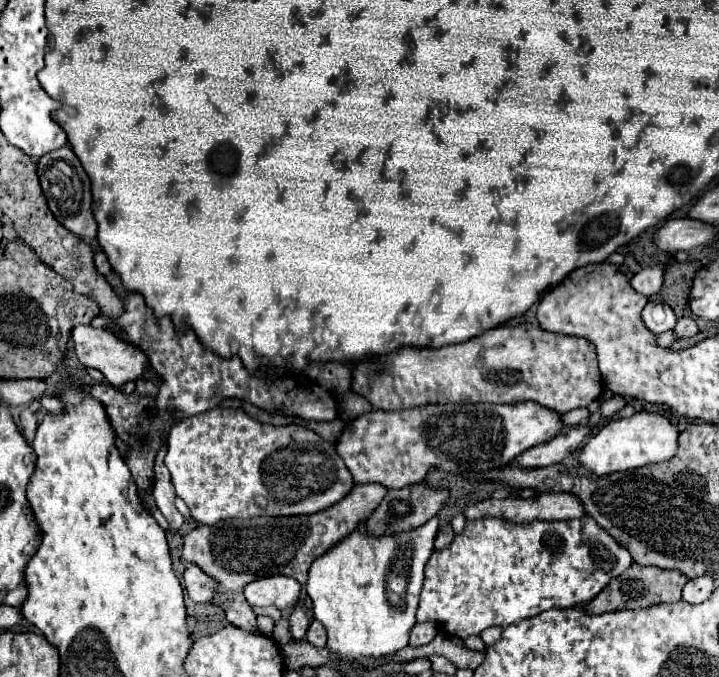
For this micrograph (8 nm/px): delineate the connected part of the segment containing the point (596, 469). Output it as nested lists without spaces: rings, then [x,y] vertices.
[[[639,411],[633,417],[617,419],[607,423],[593,435],[577,453],[577,461],[583,469],[591,471],[593,475],[607,475],[615,471],[627,471],[635,467],[643,467],[649,463],[661,463],[675,455],[677,451],[677,429],[671,421],[659,413]]]

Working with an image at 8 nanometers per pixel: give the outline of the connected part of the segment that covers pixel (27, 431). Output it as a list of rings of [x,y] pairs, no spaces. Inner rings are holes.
[[[23,411],[21,413],[21,431],[27,443],[31,443],[35,439],[35,431],[37,431],[37,417],[31,411]]]

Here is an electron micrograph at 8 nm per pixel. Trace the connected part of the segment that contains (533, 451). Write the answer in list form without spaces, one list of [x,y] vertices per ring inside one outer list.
[[[581,423],[579,427],[573,427],[561,435],[557,435],[555,439],[551,439],[549,443],[531,447],[529,451],[523,451],[515,461],[519,467],[527,467],[527,469],[535,469],[535,467],[547,467],[553,463],[563,461],[567,455],[575,453],[577,447],[583,445],[585,437],[591,431]]]

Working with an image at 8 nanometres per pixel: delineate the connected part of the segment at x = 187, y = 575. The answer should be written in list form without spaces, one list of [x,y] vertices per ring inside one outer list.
[[[191,565],[185,569],[183,583],[185,583],[187,595],[195,603],[209,603],[215,595],[215,587],[217,587],[217,583],[211,577],[207,577],[197,565]]]

